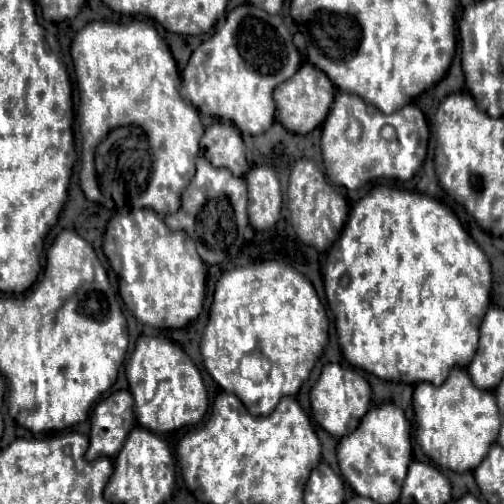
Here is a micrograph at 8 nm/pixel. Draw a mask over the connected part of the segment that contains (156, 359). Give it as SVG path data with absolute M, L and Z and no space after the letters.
M141 335L125 369L129 389L135 397L135 413L139 423L153 433L169 433L187 425L195 425L207 413L207 391L189 355L173 341L163 337Z

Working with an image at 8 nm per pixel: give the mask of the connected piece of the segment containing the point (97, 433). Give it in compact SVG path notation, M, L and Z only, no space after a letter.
M127 389L111 393L107 399L97 403L91 415L91 433L89 433L89 449L85 453L87 461L109 457L113 459L127 433L135 427L133 415L133 397Z

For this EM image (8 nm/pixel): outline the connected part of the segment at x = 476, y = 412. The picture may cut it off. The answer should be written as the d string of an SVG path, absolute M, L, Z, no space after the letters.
M453 367L441 387L419 383L413 393L413 407L419 423L417 443L427 457L445 469L457 473L473 471L479 461L487 457L487 449L497 441L501 419L495 397L491 391L475 389L471 377L461 367Z

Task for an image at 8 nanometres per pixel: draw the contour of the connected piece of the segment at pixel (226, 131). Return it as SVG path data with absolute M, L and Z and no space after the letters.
M213 123L205 129L201 139L201 155L211 161L213 167L229 169L233 175L243 177L247 173L245 143L241 133L231 123Z

